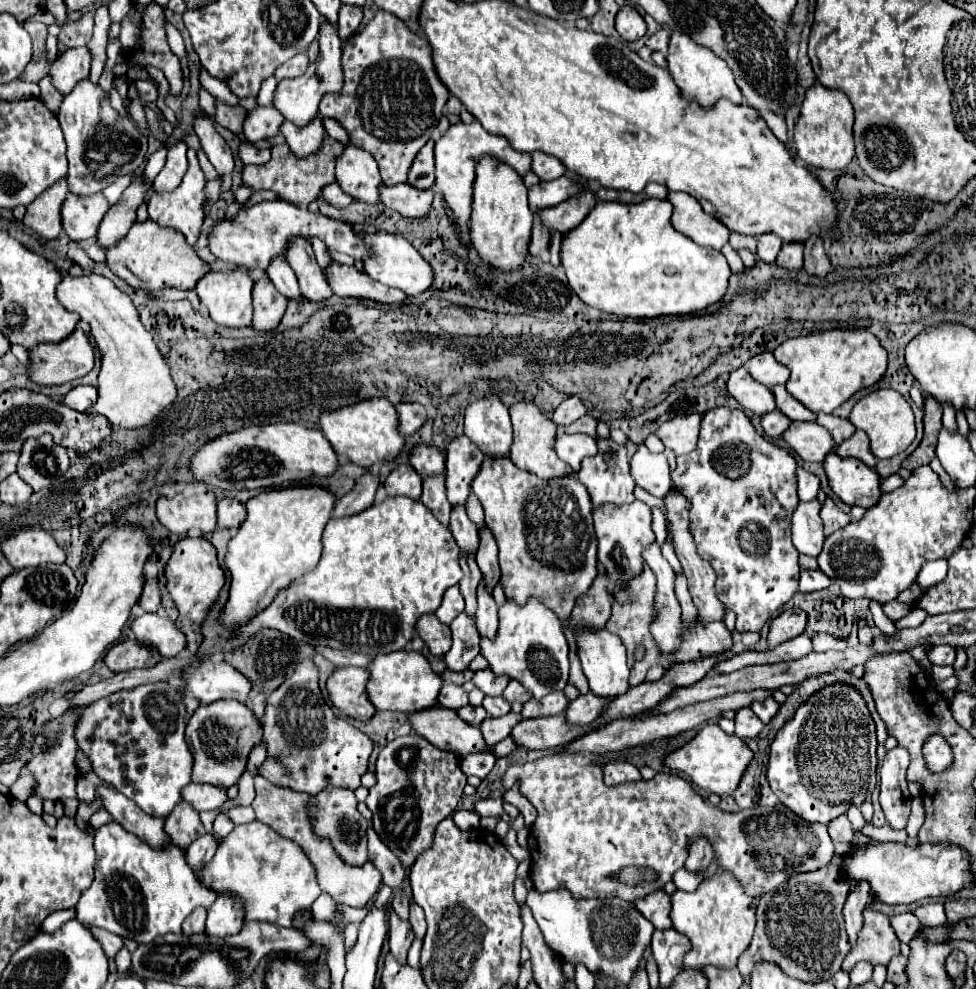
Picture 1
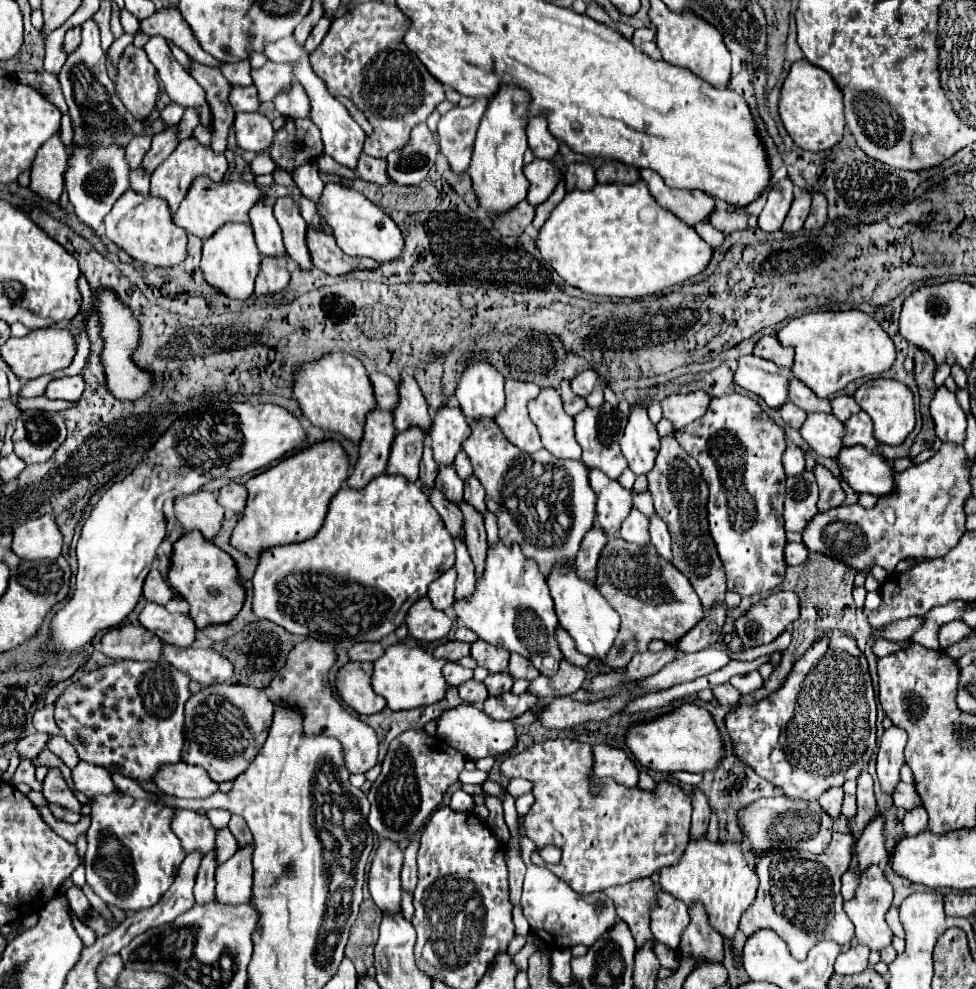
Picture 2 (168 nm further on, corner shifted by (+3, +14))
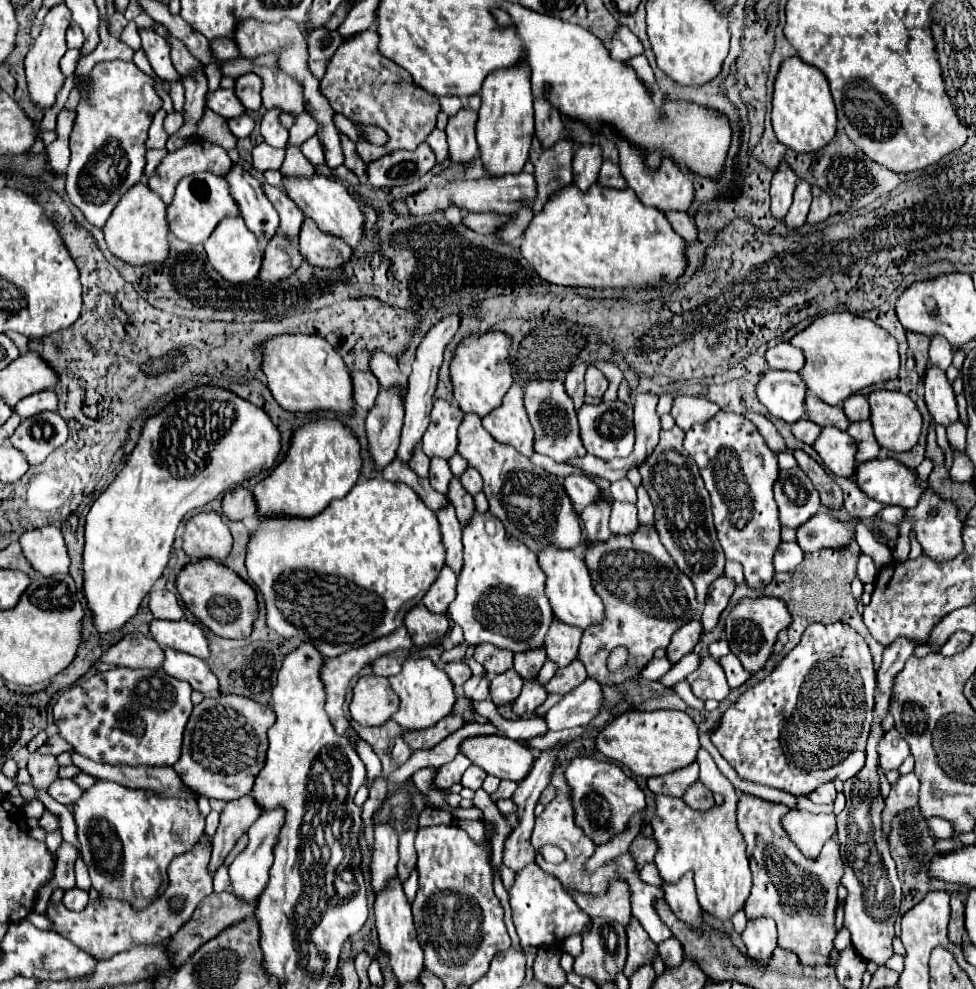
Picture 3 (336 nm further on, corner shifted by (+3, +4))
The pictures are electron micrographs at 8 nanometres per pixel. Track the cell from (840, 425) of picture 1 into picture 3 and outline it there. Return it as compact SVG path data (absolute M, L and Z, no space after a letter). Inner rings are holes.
M850 396L846 402L844 402L844 412L846 412L846 418L850 422L860 422L860 420L868 420L870 418L870 410L868 410L868 402L864 396Z

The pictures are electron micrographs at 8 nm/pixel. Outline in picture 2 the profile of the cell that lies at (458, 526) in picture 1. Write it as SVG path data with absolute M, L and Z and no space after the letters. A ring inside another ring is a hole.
M440 466L438 478L436 478L436 486L438 486L438 490L442 490L454 504L458 504L458 500L462 500L462 486L464 486L464 482L462 482L460 476L456 474L454 466Z

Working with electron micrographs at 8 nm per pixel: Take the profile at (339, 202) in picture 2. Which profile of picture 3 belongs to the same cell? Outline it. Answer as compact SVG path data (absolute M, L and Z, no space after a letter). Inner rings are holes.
M316 174L312 180L284 178L282 184L284 184L288 196L304 212L304 216L312 218L324 234L330 234L332 238L342 238L342 242L346 242L350 248L354 248L354 246L358 246L358 242L362 242L366 216L364 216L362 208L358 206L358 202L348 194L348 190L342 182Z

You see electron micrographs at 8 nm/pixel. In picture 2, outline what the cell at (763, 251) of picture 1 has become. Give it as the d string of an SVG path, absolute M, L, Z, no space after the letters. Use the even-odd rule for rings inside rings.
M786 176L784 180L776 182L770 188L768 194L768 202L764 206L764 210L758 216L758 226L764 232L776 232L782 228L782 222L790 210L790 204L794 200L794 184L792 180Z

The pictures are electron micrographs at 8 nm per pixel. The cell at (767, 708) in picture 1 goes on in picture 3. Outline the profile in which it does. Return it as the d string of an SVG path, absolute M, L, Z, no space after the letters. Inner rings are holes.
M734 654L722 656L722 658L720 658L720 664L722 664L724 672L726 672L728 686L730 686L732 690L736 690L738 686L742 686L742 684L746 684L746 682L748 682L750 674L746 674L746 670L742 670L742 664L738 662L738 658L736 658Z

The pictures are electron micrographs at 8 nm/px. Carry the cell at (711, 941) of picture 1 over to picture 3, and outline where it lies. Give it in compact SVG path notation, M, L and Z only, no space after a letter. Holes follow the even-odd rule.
M704 748L697 754L700 767L699 778L713 791L724 797L722 806L714 806L706 814L698 814L688 808L680 798L656 796L656 812L652 818L654 838L660 844L660 850L654 858L656 868L664 882L678 882L686 872L694 874L696 894L702 910L716 920L732 920L732 916L744 908L746 898L750 896L752 876L746 858L746 846L742 834L736 826L736 802L738 796L730 781L722 775L712 756Z

